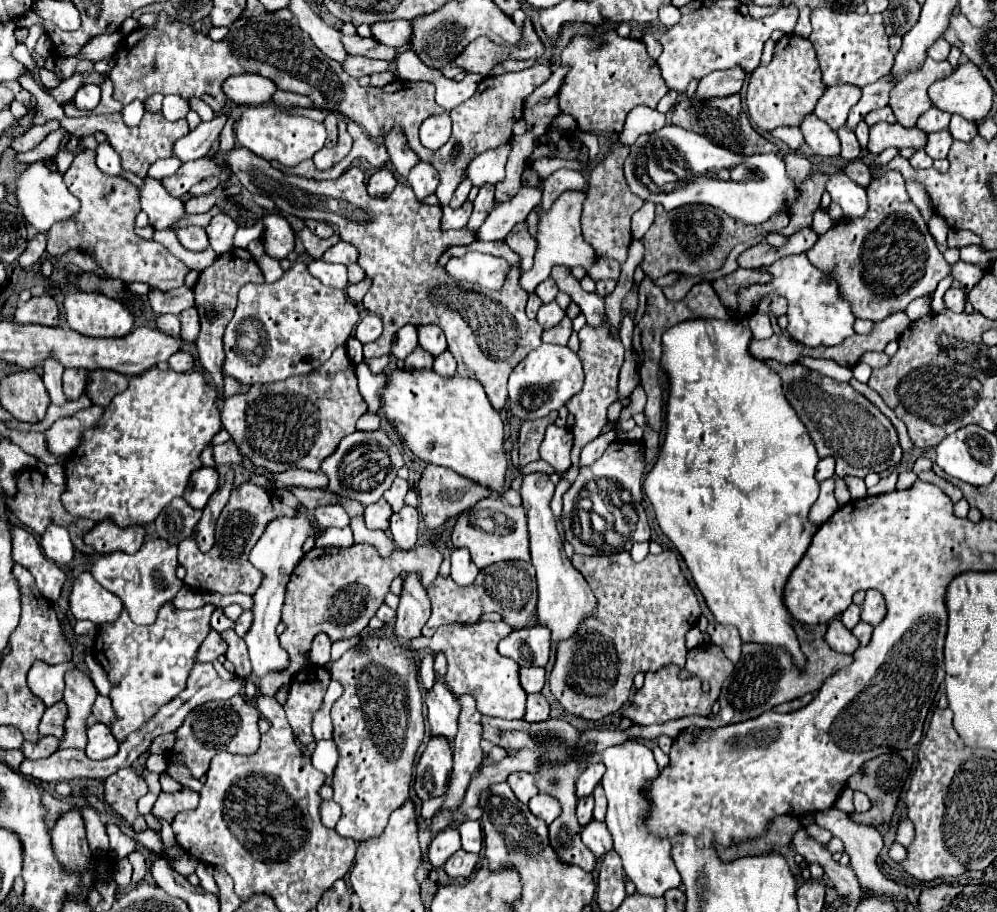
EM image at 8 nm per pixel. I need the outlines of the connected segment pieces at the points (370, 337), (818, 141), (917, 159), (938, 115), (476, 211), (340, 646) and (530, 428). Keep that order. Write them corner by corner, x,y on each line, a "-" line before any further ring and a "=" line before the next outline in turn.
365,315
365,317
359,321
357,329
355,329
355,337
357,337
363,345
377,341
377,339
381,337
381,333
383,333
383,323
381,323
381,319
379,319
377,315
=
814,114
809,115
801,125
799,125
805,143
809,145
809,149
815,155
823,155
823,157
839,157
841,155
841,143
835,131
831,131
831,127
827,127
821,119
=
915,151
913,157
909,159
911,165
915,169
925,169
925,167
933,167
933,159
929,155
925,155
925,151
=
931,107
929,111
925,111
919,121
917,121
917,127
927,131
927,133
933,133
933,131
941,131
941,129
947,129
949,127
949,119
951,115
947,115
945,111
939,111
937,107
=
483,185
479,189
479,195
475,197
475,207
473,207
473,215
469,219
469,223
465,225
465,229
469,229
469,233
477,233
477,229
481,227
481,223
485,221
485,217
489,215
491,207
493,207
493,193
495,193
495,187
491,185
=
357,635
357,637
351,637
351,639
339,639
339,641
335,641
333,643
333,649
331,649
331,659
329,659
329,663
327,663
327,667
331,667
341,655
343,655
343,651
347,651
347,649
351,649
351,645
355,643
359,643
359,637
361,635
=
551,411
547,417
525,421
521,425
521,431
519,431
519,459
523,459
521,465
527,465
539,459
539,445
545,437
545,429
551,423
555,423
555,419
557,419
557,411

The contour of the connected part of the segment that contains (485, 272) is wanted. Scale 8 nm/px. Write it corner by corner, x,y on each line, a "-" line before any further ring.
467,253
463,257
451,257
445,271
457,279
473,285
481,285
489,291
501,291
511,265
503,257
493,257
487,253

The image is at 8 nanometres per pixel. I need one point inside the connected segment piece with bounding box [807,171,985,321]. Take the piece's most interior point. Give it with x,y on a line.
882,262

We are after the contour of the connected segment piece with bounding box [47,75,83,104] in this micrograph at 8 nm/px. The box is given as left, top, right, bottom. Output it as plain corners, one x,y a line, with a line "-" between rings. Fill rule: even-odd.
73,75
60,84
57,89
48,90
47,93
55,98
59,104
70,102
78,91
83,81
82,75

